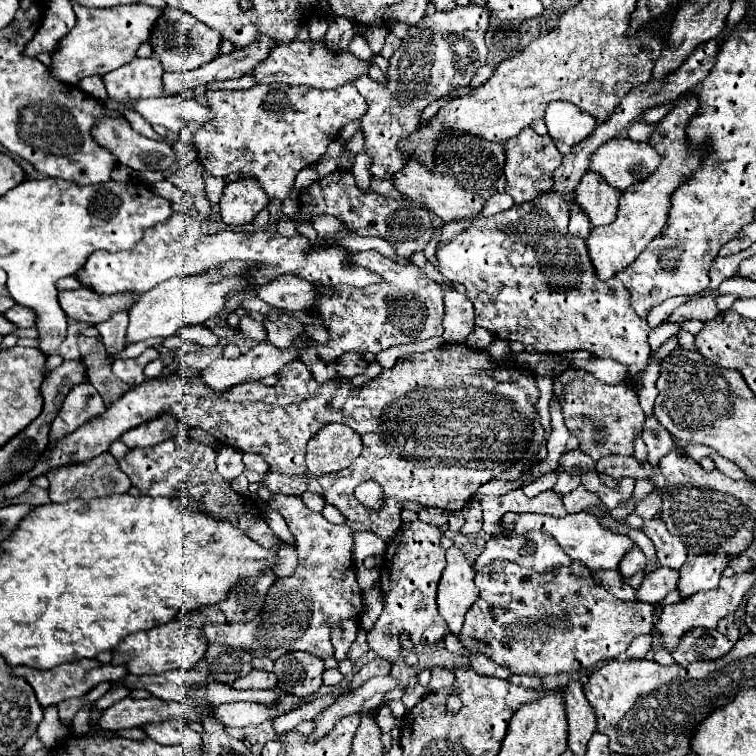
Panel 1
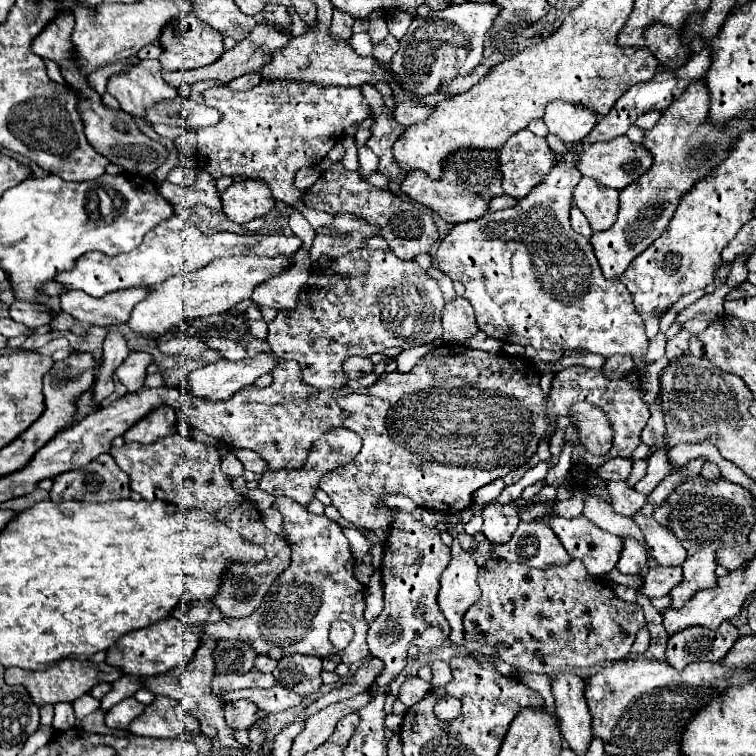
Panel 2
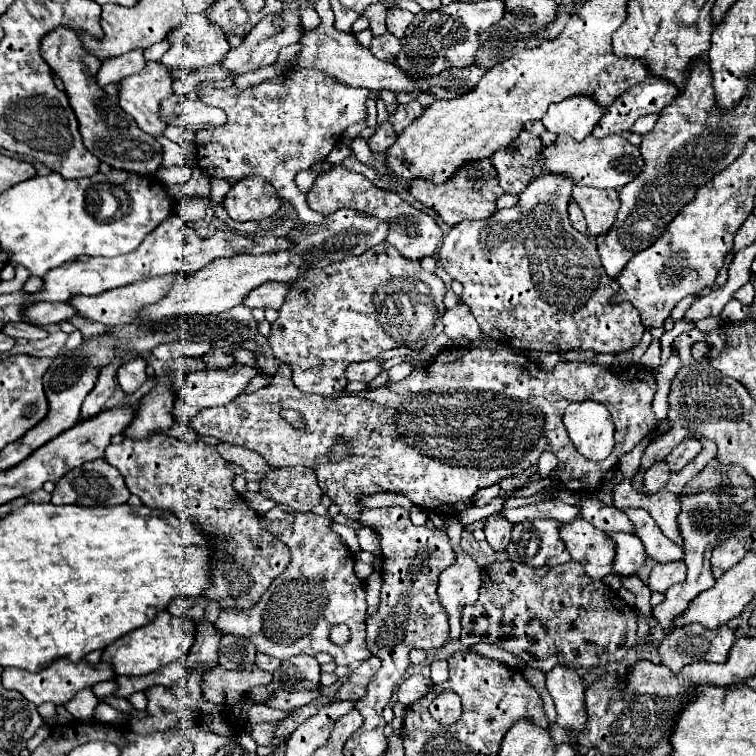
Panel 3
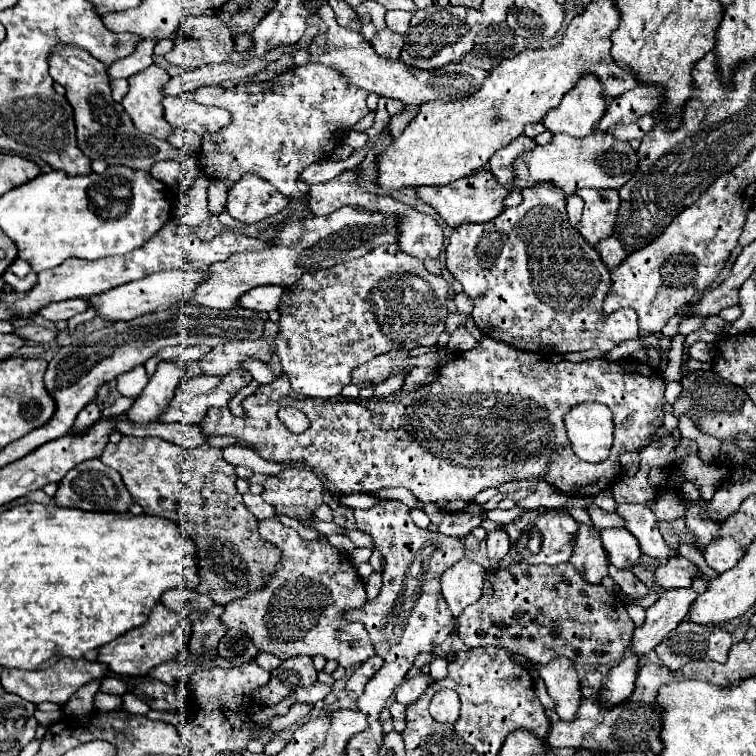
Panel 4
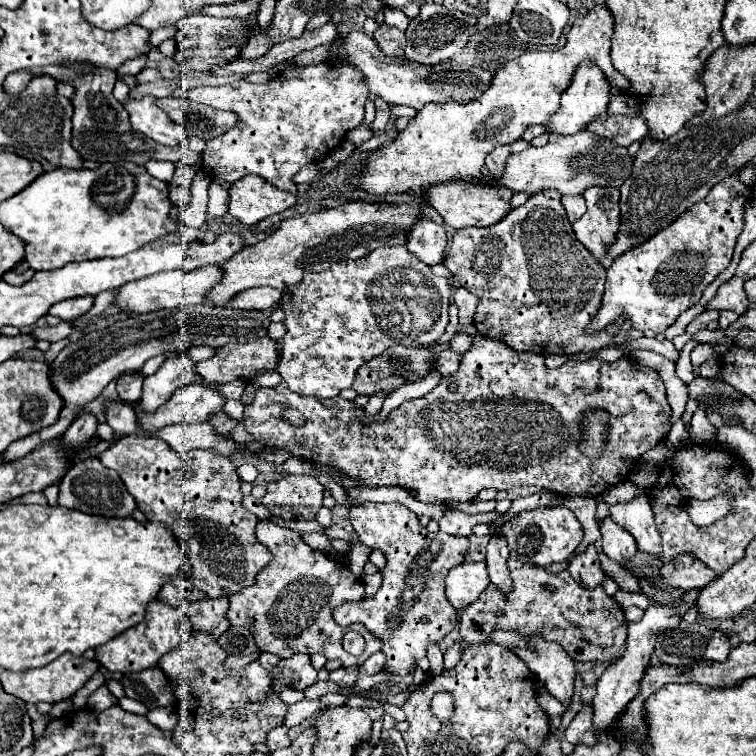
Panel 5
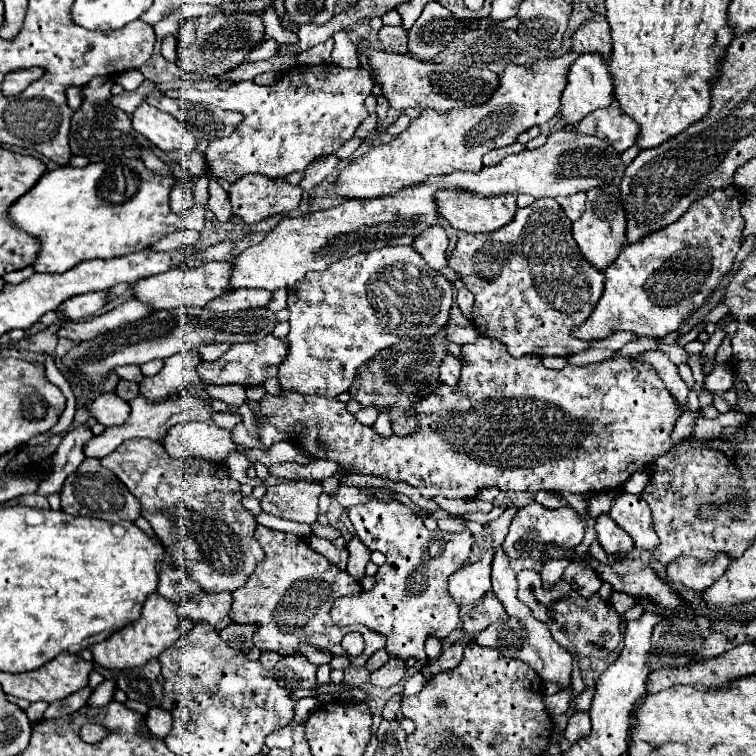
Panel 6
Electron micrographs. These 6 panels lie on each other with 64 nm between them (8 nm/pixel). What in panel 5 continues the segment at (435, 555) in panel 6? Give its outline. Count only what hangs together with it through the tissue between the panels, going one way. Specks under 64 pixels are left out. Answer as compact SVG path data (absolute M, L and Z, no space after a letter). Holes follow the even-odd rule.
M404 504L352 506L350 522L358 538L368 548L384 552L386 566L380 570L382 586L378 592L358 602L342 602L336 606L334 620L340 626L350 626L352 620L356 620L384 642L382 652L388 656L386 668L392 672L392 682L376 686L376 690L382 692L404 680L416 660L426 658L426 648L430 642L440 642L456 628L458 614L452 610L452 604L444 594L444 580L454 566L464 562L468 552L468 538L450 536L444 532L428 532L426 526L420 524L418 516Z

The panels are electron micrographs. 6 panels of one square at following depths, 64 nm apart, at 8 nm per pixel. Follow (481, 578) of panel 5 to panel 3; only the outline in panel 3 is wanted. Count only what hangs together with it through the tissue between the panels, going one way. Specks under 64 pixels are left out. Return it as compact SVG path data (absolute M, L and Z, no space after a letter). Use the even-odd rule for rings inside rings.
M446 520L446 526L448 536L452 538L452 546L456 550L456 562L440 574L438 596L450 616L450 640L458 640L462 630L462 610L464 606L474 604L478 600L482 568L472 558L468 558L468 554L458 546L458 520Z

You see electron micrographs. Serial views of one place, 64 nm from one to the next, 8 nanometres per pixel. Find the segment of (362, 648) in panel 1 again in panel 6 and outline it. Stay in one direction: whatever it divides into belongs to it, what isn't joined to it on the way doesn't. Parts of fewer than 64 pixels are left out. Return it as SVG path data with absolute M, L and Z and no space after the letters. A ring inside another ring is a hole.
M264 526L256 528L256 540L264 548L264 560L256 566L248 582L232 592L234 602L230 610L230 618L240 624L256 624L258 630L254 632L254 644L256 648L274 650L282 656L294 654L298 644L312 644L320 650L328 650L334 656L346 654L342 648L342 638L346 632L360 632L364 638L364 652L356 656L354 664L364 666L368 658L386 646L384 636L378 632L372 632L366 626L352 626L352 628L340 628L330 618L330 608L336 598L344 594L358 594L362 588L360 584L348 576L348 572L342 572L338 566L330 564L322 554L314 552L304 538L296 534L286 534L278 530L270 530Z

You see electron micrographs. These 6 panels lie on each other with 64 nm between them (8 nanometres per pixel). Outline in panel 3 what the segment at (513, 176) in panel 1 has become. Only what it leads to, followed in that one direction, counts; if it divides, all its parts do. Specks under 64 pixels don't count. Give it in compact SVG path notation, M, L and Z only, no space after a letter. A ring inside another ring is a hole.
M522 130L512 144L498 150L490 160L496 168L498 182L508 194L520 194L528 182L532 182L540 174L538 154L542 144L536 136Z

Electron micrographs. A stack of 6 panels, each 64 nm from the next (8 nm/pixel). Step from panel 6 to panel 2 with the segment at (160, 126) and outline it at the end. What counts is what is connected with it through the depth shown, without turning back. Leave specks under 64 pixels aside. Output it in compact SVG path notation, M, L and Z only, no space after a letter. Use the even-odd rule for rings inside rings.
M142 60L126 74L112 76L108 82L108 92L120 102L124 112L146 120L144 112L148 106L178 94L178 90L162 78L160 70L162 66L158 60Z

